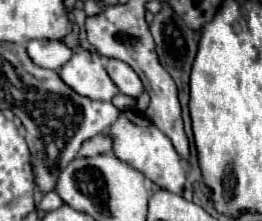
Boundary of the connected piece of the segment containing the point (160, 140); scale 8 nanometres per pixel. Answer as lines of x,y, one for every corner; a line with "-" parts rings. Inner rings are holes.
123,111
117,117
117,121
111,125
109,135
113,137
113,153
121,161
127,161
135,169
139,169
147,179
151,179
159,187
163,187
163,189
167,189
171,193
183,193
185,181
187,181
187,173
185,173
185,167
183,167
183,161
175,153
175,147
171,145
171,141
159,129
155,129
155,125
151,125
149,119
145,119
141,115
141,125
137,125
137,123
133,123
129,119
129,113

